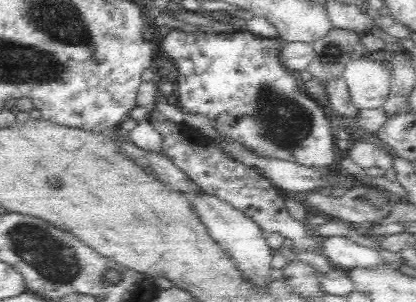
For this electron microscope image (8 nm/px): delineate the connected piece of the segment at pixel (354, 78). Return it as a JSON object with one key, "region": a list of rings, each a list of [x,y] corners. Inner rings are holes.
{"region":[[[380,59],[349,60],[343,79],[351,100],[360,110],[381,108],[388,99],[392,75],[388,65]]]}

